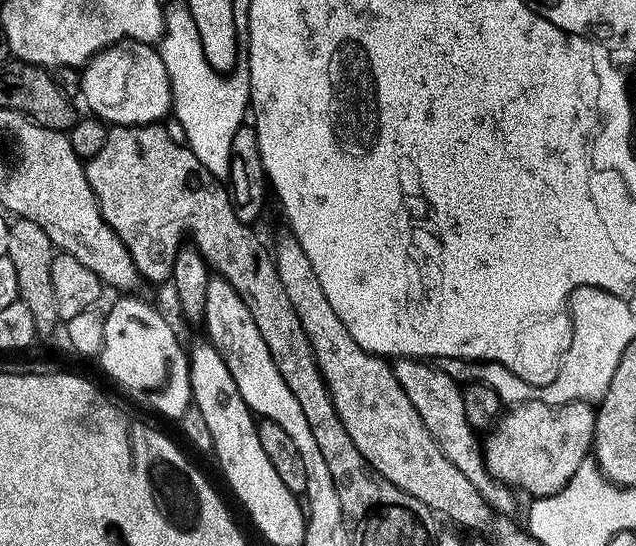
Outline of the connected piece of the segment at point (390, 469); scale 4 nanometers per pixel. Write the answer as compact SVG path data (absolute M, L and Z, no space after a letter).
M282 227L279 231L278 242L272 245L272 256L280 275L280 284L304 327L304 335L308 335L308 343L314 352L318 370L326 380L330 398L336 407L336 413L340 415L340 423L344 423L344 431L348 431L356 451L364 455L366 462L374 468L374 472L381 475L383 481L396 483L400 491L408 491L412 499L420 499L420 503L434 510L435 514L442 516L443 513L466 529L488 528L496 520L494 510L482 498L480 491L476 491L476 487L468 483L464 471L460 471L460 467L456 467L456 463L452 463L444 455L444 451L436 447L436 439L428 435L428 427L424 427L424 419L420 419L416 407L412 407L412 399L404 395L404 387L400 387L391 362L376 353L369 353L364 347L360 347L360 343L356 343L356 339L352 339L352 335L348 335L348 327L344 327L340 315L332 311L328 295L324 295L324 287L320 287L320 279L316 279L316 271L312 268L308 255L304 255L304 247L300 247L296 235L289 228Z

